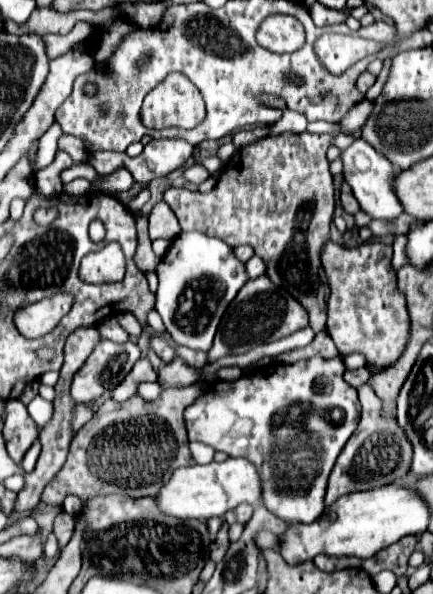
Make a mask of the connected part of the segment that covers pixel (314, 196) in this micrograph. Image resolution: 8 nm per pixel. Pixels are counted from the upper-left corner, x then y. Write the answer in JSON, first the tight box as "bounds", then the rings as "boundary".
{"bounds":[166,132,334,332],"boundary":[[[284,132],[278,136],[266,136],[256,140],[230,158],[230,164],[224,166],[224,172],[218,176],[214,190],[200,194],[188,192],[186,188],[168,188],[166,204],[176,214],[182,230],[200,230],[208,236],[224,240],[228,246],[252,246],[254,254],[260,256],[268,270],[266,276],[292,294],[306,308],[310,318],[310,328],[318,332],[326,332],[326,316],[328,316],[328,298],[330,298],[330,282],[324,272],[320,252],[330,242],[330,224],[334,216],[334,182],[328,170],[326,150],[330,146],[328,134],[294,134]]]}

